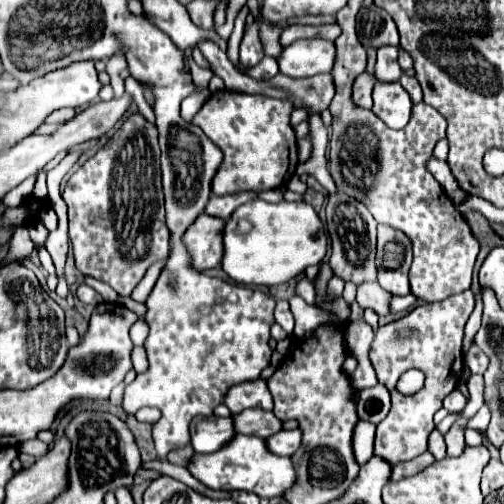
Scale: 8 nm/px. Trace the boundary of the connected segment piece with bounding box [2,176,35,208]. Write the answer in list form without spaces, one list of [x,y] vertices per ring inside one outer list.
[[[35,176],[28,177],[25,181],[19,184],[19,186],[7,193],[5,197],[3,197],[2,203],[10,208],[20,205],[26,201],[31,194],[34,182]]]

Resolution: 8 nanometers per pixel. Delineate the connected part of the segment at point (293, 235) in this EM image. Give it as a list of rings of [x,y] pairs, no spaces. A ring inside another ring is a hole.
[[[255,199],[237,207],[227,221],[221,267],[239,285],[273,287],[301,275],[309,265],[321,263],[321,259],[325,257],[325,249],[327,235],[323,231],[323,223],[309,203],[267,203]],[[239,219],[247,219],[251,223],[251,231],[247,235],[235,233],[235,225]]]

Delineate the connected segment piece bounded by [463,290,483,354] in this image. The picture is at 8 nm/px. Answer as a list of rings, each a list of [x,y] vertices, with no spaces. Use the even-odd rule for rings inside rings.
[[[479,290],[475,296],[475,307],[471,313],[466,325],[465,325],[465,337],[463,339],[463,354],[465,354],[471,343],[474,340],[476,333],[478,332],[481,321],[482,321],[483,303],[482,303],[482,292]]]

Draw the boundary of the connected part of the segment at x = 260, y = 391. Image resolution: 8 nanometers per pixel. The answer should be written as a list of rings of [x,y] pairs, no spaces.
[[[263,379],[255,381],[243,381],[239,385],[233,385],[225,395],[225,405],[235,415],[249,407],[261,407],[265,411],[273,409],[271,393],[267,391],[267,383]]]

